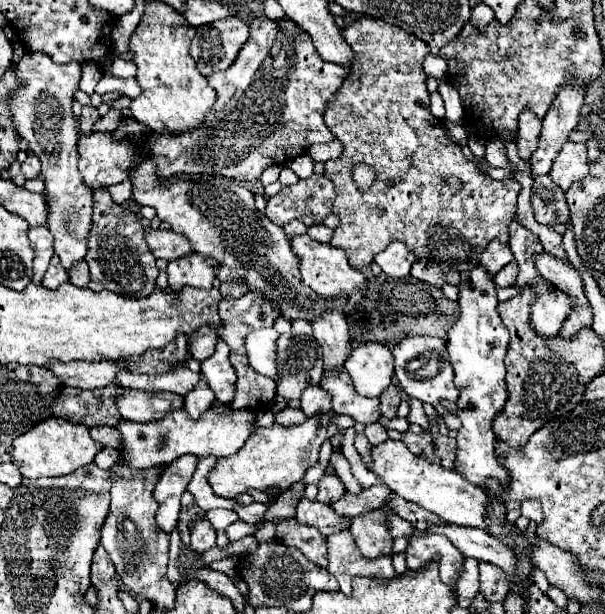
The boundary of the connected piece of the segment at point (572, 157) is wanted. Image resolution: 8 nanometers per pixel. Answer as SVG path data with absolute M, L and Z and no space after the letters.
M565 142L549 172L551 180L564 191L589 173L587 149L583 142Z

